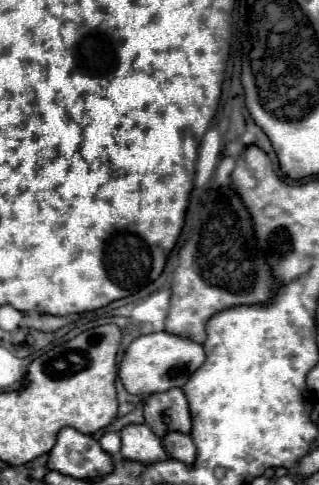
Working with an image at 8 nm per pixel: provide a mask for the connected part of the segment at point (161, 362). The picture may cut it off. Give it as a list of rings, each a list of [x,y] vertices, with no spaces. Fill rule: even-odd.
[[[157,332],[139,336],[129,344],[119,364],[119,378],[129,394],[149,396],[153,392],[167,392],[169,388],[181,388],[189,380],[189,370],[193,374],[203,362],[205,352],[201,344],[181,336],[173,336],[169,332]]]

